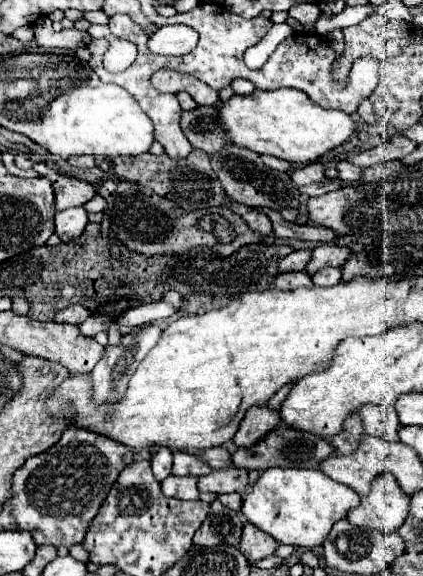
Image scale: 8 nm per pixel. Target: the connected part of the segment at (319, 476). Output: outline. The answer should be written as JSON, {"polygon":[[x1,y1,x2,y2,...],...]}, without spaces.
{"polygon":[[268,468,242,498,244,518,270,534,280,544,314,548,320,546,332,524,346,518,346,512,358,506,360,496,348,486,334,482,316,468]]}

